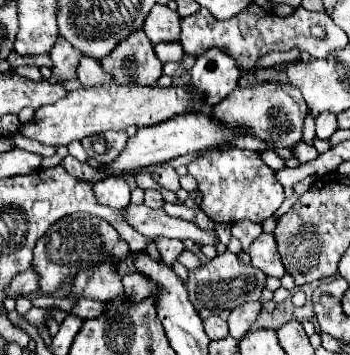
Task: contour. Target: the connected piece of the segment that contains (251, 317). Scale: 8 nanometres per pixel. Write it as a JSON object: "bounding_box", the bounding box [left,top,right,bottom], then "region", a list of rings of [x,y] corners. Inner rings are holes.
{"bounding_box":[229,301,263,339],"region":[[[261,301],[245,303],[241,307],[235,307],[229,315],[229,335],[233,335],[235,339],[241,339],[249,331],[251,323],[259,317],[261,307],[263,307]]]}

